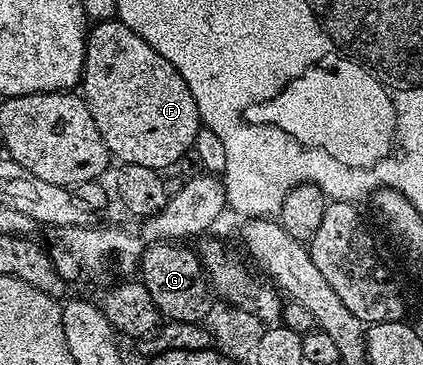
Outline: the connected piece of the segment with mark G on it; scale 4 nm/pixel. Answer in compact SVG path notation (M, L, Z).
M176 241L147 244L144 255L140 258L138 279L156 302L156 307L162 312L165 320L200 323L212 307L213 300L208 299L210 288L204 266L200 264L199 254L193 248L191 251L184 246L188 245L181 245Z

